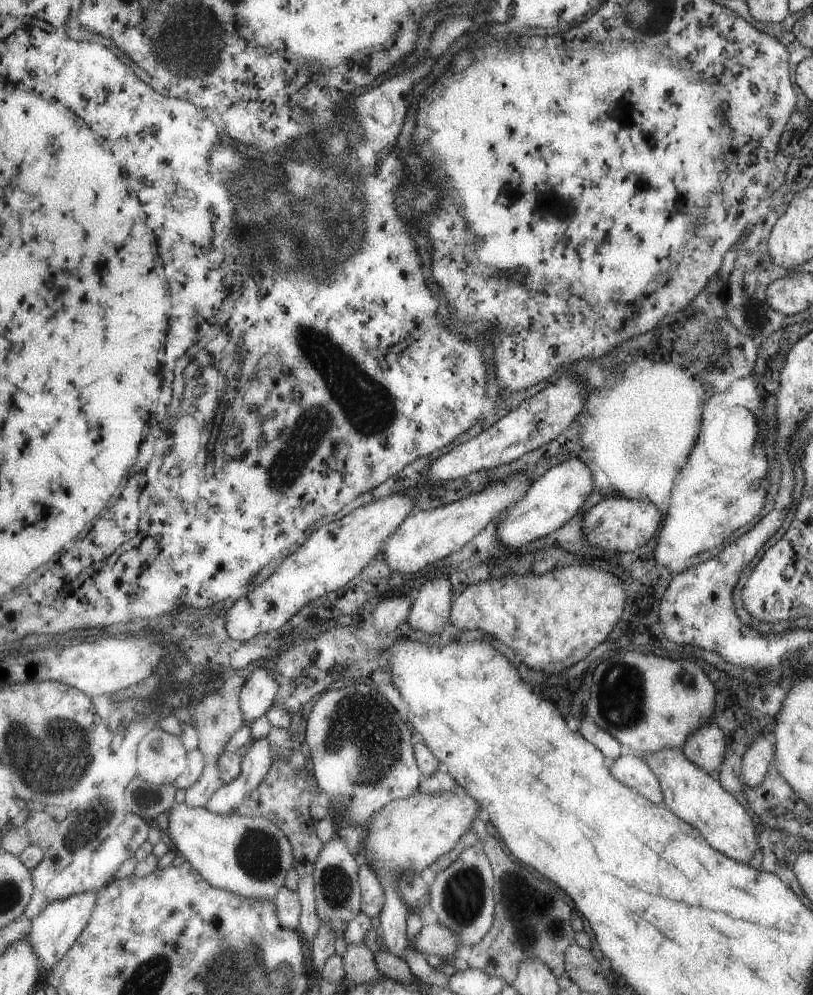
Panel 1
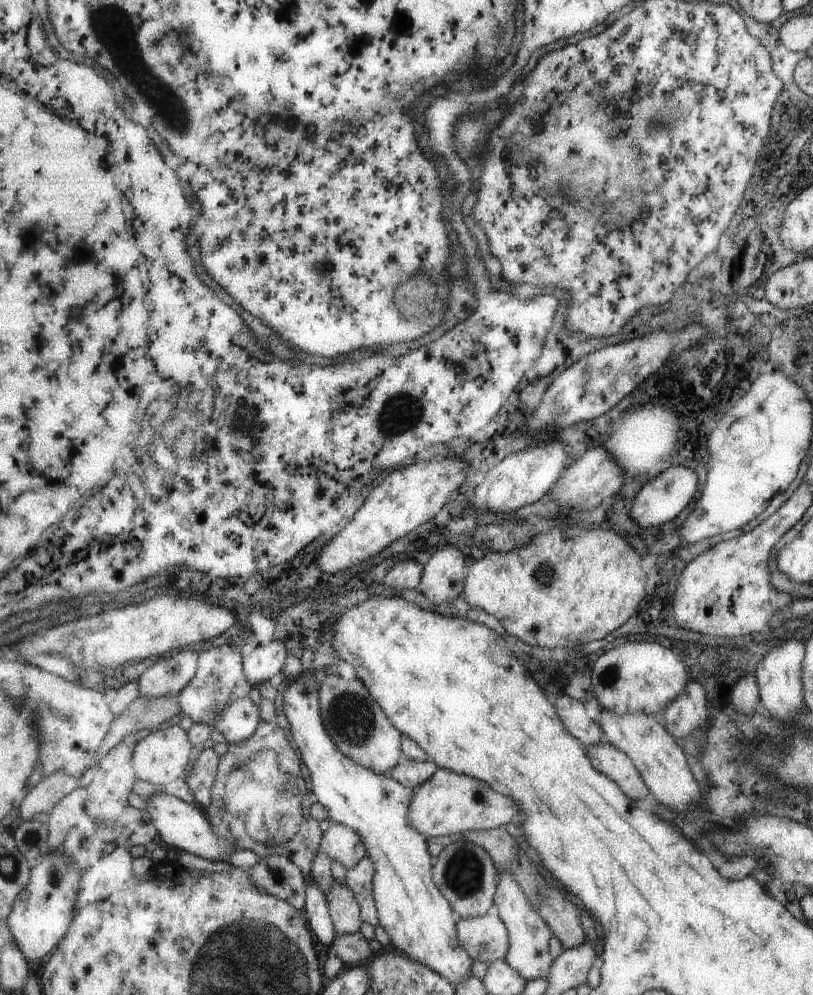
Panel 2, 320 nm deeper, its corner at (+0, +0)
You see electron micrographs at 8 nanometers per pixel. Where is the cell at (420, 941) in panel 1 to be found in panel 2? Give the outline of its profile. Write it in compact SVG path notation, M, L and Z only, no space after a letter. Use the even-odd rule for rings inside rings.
M484 914L476 917L458 918L458 939L461 946L470 952L471 958L485 964L495 961L505 961L510 951L510 934L508 926L500 915Z

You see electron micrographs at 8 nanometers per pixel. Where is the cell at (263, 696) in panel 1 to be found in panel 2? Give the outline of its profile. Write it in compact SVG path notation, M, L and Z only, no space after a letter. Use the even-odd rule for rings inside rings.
M275 638L265 645L257 644L244 657L244 669L254 688L258 688L262 682L271 680L277 672L282 672L286 666L288 654L285 642Z

